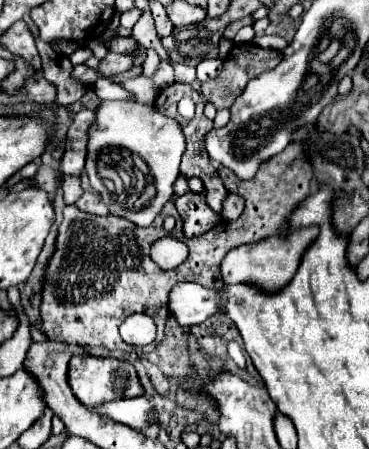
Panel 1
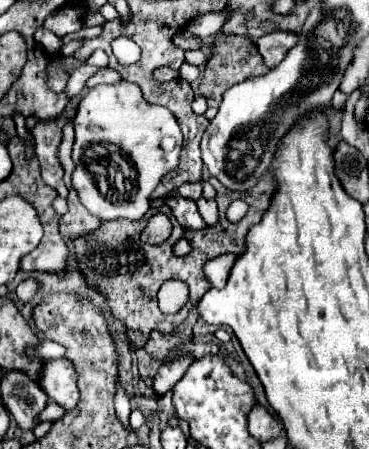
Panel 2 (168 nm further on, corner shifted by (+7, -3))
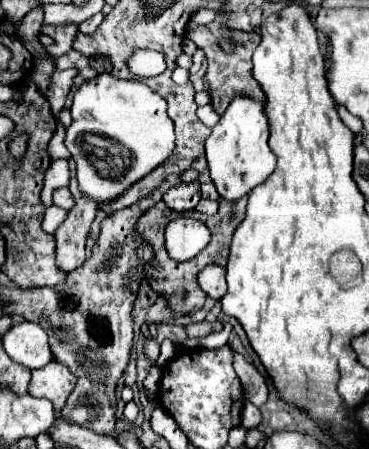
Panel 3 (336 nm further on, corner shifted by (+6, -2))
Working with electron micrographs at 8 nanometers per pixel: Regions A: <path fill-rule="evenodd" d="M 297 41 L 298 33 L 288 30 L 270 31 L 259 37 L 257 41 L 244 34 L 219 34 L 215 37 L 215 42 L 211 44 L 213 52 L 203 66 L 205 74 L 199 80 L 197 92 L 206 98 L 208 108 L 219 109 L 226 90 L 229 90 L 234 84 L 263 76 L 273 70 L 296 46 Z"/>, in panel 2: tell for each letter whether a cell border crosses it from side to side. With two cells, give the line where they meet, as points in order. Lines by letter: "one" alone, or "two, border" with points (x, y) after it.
A: two, border (256, 41), (255, 45), (261, 59), (270, 69)

